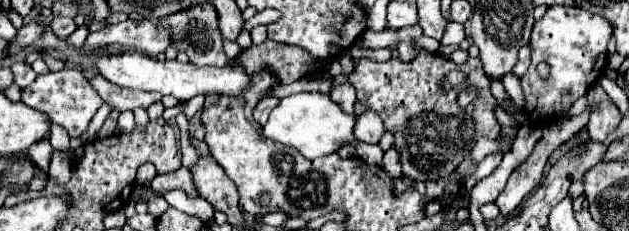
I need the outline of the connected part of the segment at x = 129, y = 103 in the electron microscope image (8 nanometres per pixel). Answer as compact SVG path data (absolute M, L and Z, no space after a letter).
M94 75L90 79L92 87L100 93L100 97L118 113L124 111L134 111L134 109L148 109L154 101L160 101L162 95L156 92L147 92L136 89L122 88L114 83L110 83L108 79L104 79L102 75Z

